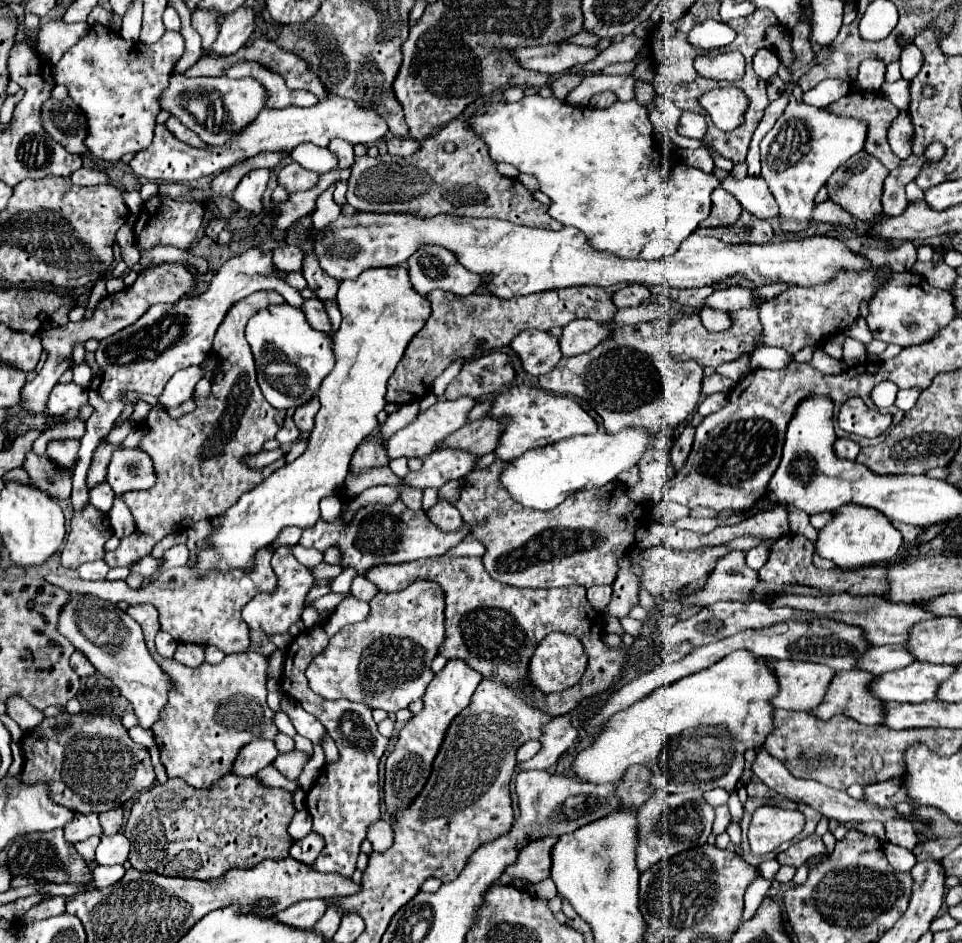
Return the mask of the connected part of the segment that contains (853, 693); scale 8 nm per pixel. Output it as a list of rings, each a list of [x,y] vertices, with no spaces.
[[[839,671],[831,681],[831,691],[827,691],[823,703],[811,713],[819,719],[841,713],[863,725],[883,723],[885,703],[871,693],[871,683],[877,677],[869,671]]]

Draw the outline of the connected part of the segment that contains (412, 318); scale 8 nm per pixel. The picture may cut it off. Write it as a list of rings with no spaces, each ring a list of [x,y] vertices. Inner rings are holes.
[[[403,265],[367,269],[357,279],[341,281],[337,303],[343,321],[333,335],[335,367],[317,393],[321,409],[315,417],[307,451],[293,463],[277,469],[267,481],[245,493],[235,507],[223,513],[221,529],[207,537],[213,549],[199,551],[197,575],[205,575],[211,569],[249,569],[255,551],[269,547],[283,527],[297,525],[307,529],[319,519],[319,501],[339,493],[349,471],[351,455],[379,425],[377,413],[387,403],[387,379],[401,361],[409,341],[423,329],[431,315],[431,301],[413,289],[407,267]]]

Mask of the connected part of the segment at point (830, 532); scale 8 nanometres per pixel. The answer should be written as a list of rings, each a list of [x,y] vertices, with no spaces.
[[[847,505],[841,507],[835,519],[819,531],[817,551],[821,557],[835,561],[843,569],[855,569],[879,561],[893,561],[899,553],[901,543],[903,543],[901,533],[891,525],[891,521],[881,511]]]

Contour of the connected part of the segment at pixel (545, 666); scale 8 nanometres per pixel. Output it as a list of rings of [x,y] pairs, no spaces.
[[[551,633],[535,647],[535,651],[529,659],[527,681],[537,691],[549,695],[555,691],[569,689],[575,683],[579,683],[585,667],[587,667],[587,655],[583,653],[583,645],[579,643],[579,639],[573,635],[565,635],[565,633]]]

